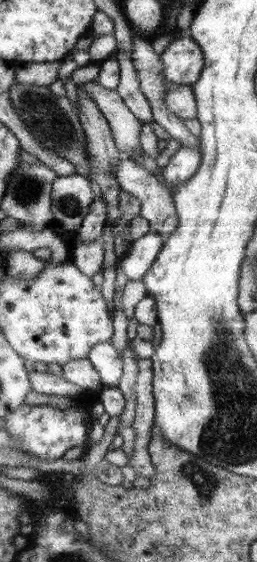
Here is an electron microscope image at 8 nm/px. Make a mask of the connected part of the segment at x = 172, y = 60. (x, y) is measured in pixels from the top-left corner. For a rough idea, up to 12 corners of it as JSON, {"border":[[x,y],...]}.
{"border":[[179,35],[159,54],[166,80],[193,85],[202,49]]}

